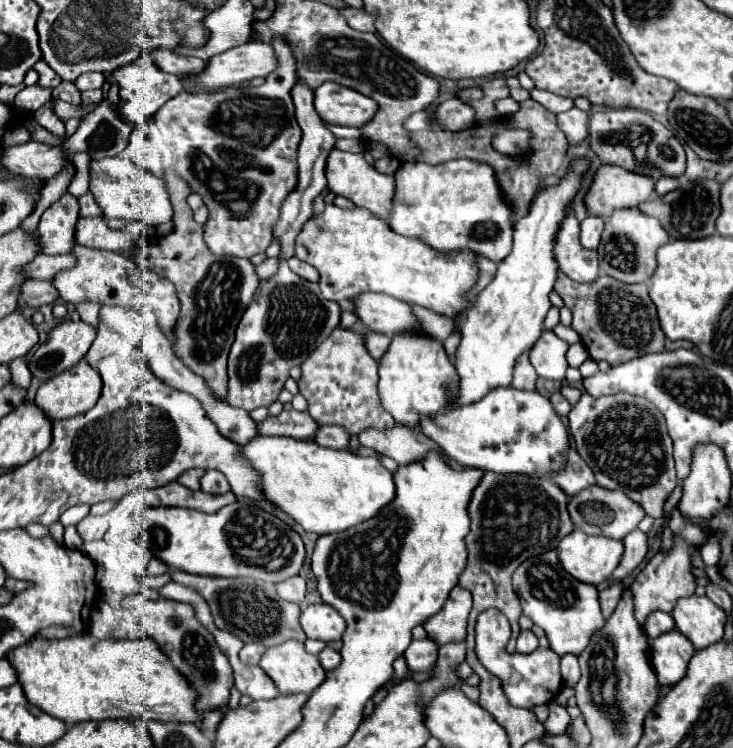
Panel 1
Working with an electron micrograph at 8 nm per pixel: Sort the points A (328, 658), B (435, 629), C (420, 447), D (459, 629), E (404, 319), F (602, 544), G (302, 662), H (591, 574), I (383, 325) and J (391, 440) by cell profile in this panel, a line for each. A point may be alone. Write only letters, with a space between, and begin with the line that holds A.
A
B D
C J
E I
F H
G

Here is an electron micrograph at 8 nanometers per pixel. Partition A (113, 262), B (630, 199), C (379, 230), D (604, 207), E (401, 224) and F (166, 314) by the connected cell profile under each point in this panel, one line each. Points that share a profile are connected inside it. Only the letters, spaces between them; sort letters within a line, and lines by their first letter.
A F
B D
C
E

